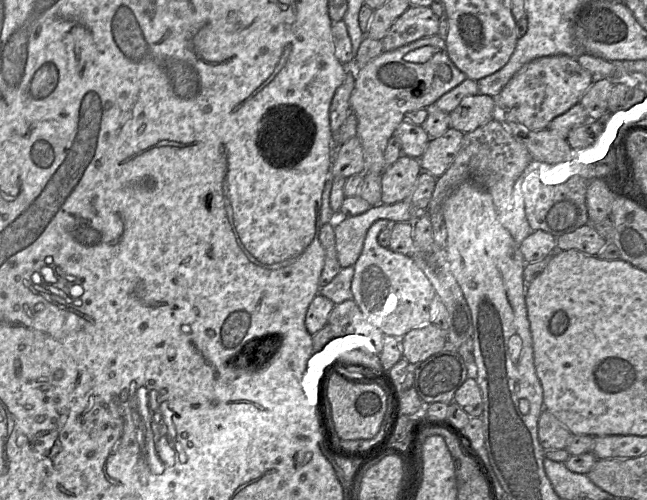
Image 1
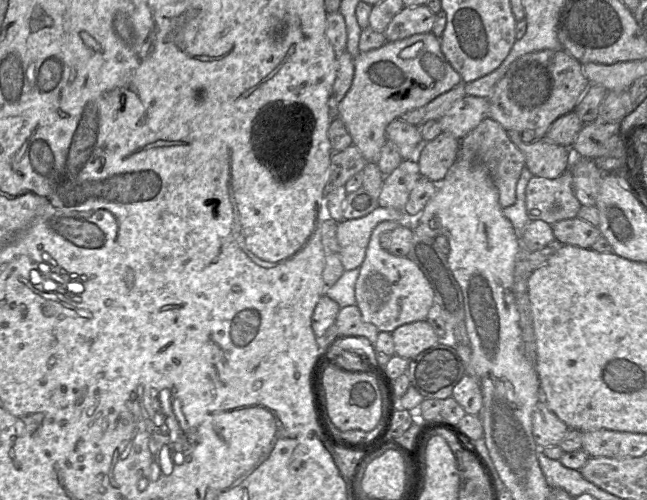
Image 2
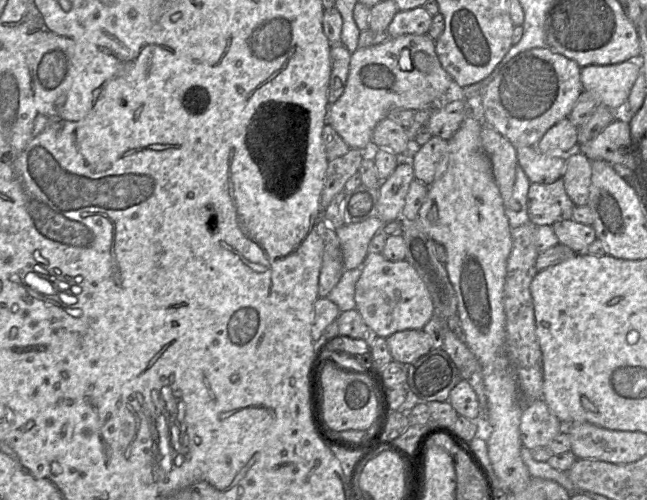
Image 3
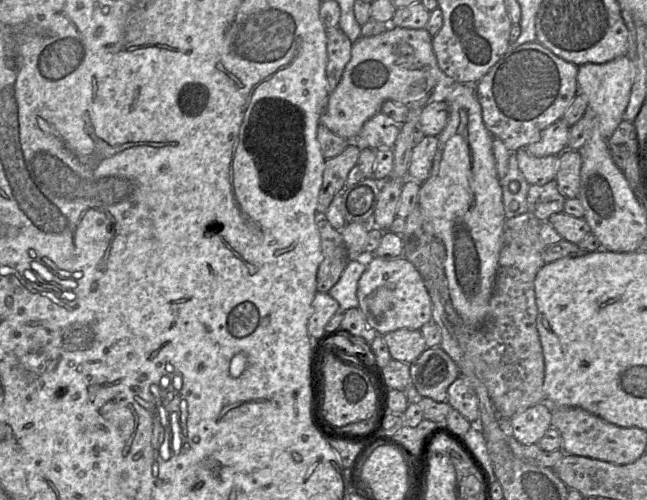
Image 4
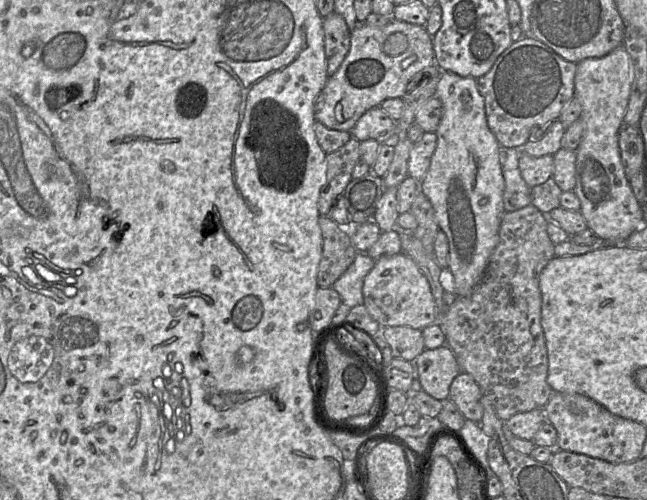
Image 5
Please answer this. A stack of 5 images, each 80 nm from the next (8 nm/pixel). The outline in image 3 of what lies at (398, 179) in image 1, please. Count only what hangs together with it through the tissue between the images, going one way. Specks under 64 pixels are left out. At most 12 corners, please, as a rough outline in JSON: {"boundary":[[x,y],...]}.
{"boundary":[[409,159],[379,183],[377,217],[402,218],[411,182]]}

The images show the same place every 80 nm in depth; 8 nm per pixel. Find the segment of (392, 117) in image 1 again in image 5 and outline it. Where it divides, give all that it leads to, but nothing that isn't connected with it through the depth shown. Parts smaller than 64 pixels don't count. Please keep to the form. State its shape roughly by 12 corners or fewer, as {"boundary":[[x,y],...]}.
{"boundary":[[358,23],[314,103],[350,131],[436,65],[424,26]]}

